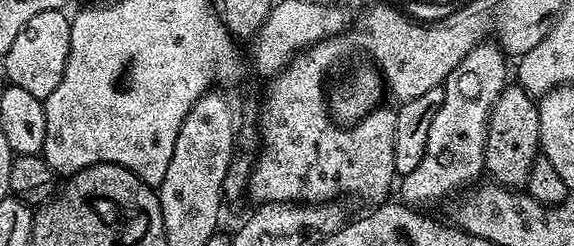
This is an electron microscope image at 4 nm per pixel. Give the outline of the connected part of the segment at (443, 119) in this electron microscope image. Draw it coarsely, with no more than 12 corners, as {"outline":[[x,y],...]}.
{"outline":[[495,41],[443,84],[408,206],[459,195],[485,173],[488,121],[510,82]]}

